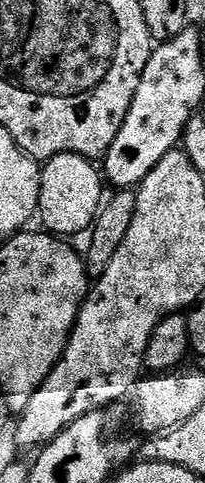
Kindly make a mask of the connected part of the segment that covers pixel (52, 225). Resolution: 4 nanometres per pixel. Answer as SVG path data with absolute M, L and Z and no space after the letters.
M62 153L49 159L39 174L38 220L43 220L42 228L48 233L64 239L74 238L74 233L86 234L95 223L95 216L105 200L104 178L90 160L76 153Z

